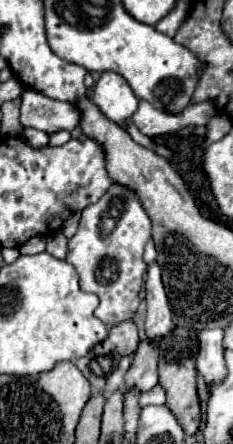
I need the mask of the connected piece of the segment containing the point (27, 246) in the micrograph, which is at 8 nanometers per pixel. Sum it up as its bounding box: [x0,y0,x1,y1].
[19,236,45,254]

